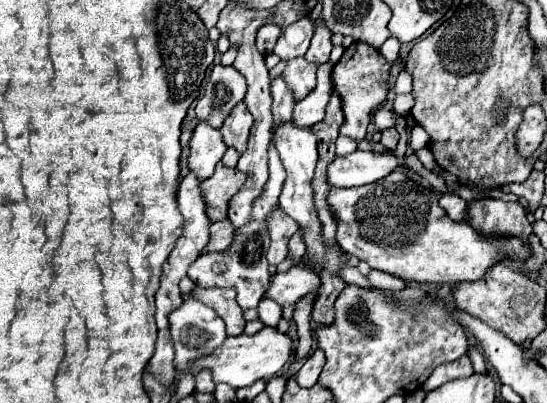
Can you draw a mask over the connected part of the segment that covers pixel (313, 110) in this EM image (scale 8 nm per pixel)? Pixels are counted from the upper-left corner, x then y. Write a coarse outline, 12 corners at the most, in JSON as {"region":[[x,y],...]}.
{"region":[[331,68],[317,70],[317,88],[295,104],[293,124],[311,128],[333,94]]}

